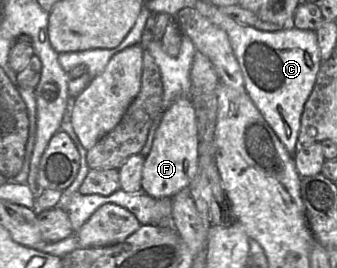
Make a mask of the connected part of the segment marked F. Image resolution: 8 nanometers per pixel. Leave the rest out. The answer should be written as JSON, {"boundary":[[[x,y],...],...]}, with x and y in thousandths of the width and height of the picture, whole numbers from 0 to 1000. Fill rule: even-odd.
{"boundary":[[[531,366],[487,410],[421,642],[421,713],[454,739],[510,739],[546,705],[585,649],[591,619],[588,463],[564,366]]]}

